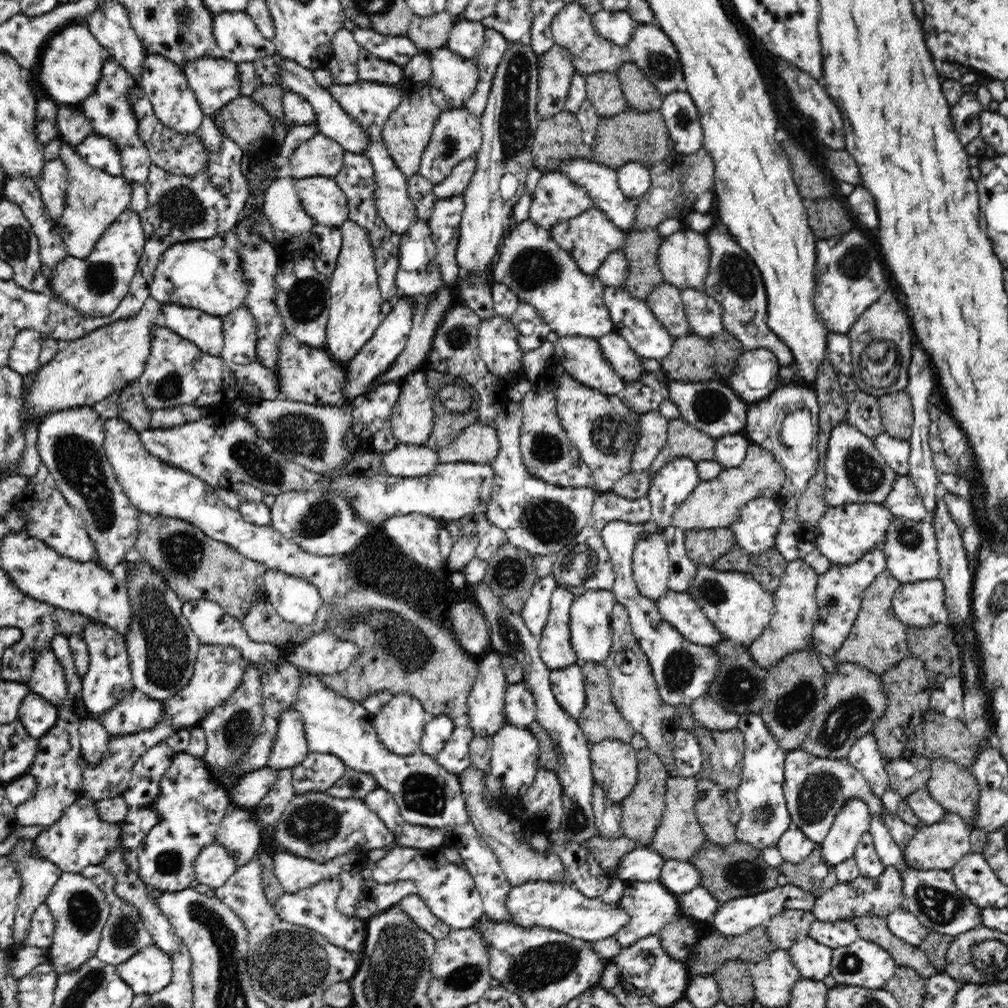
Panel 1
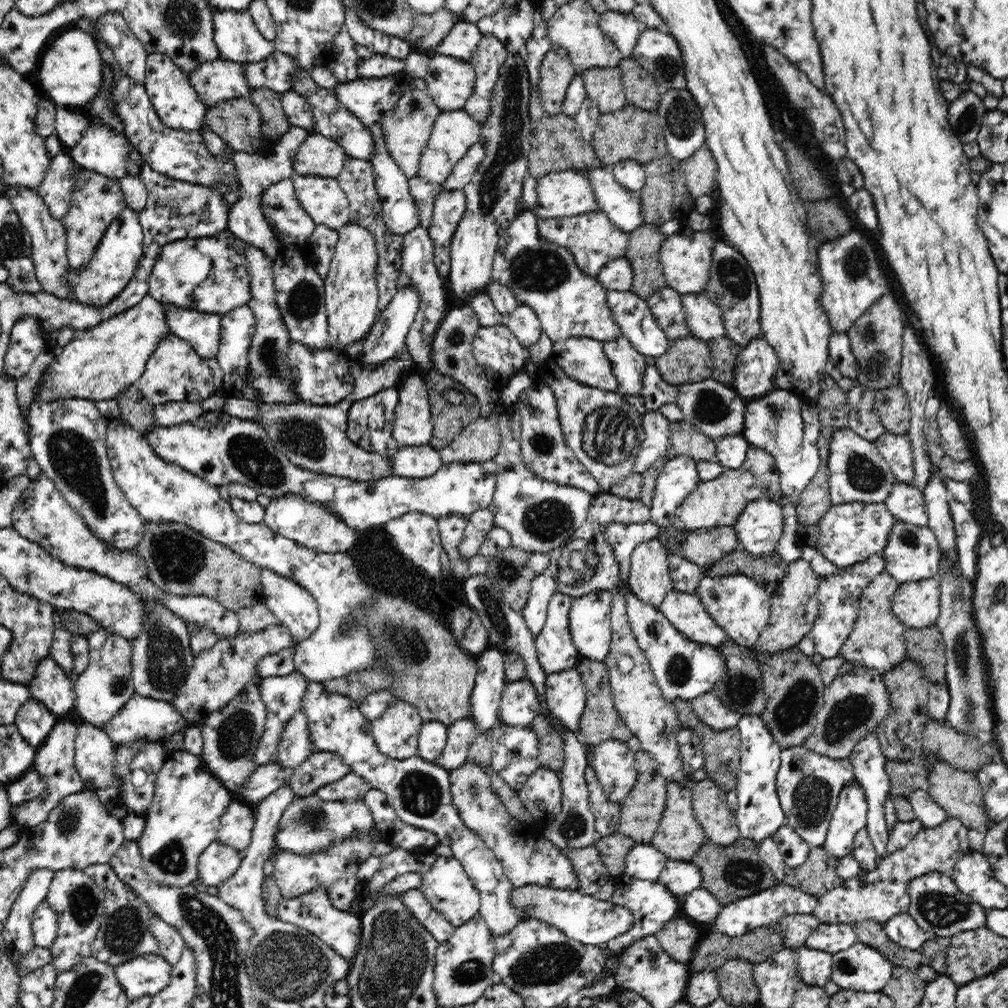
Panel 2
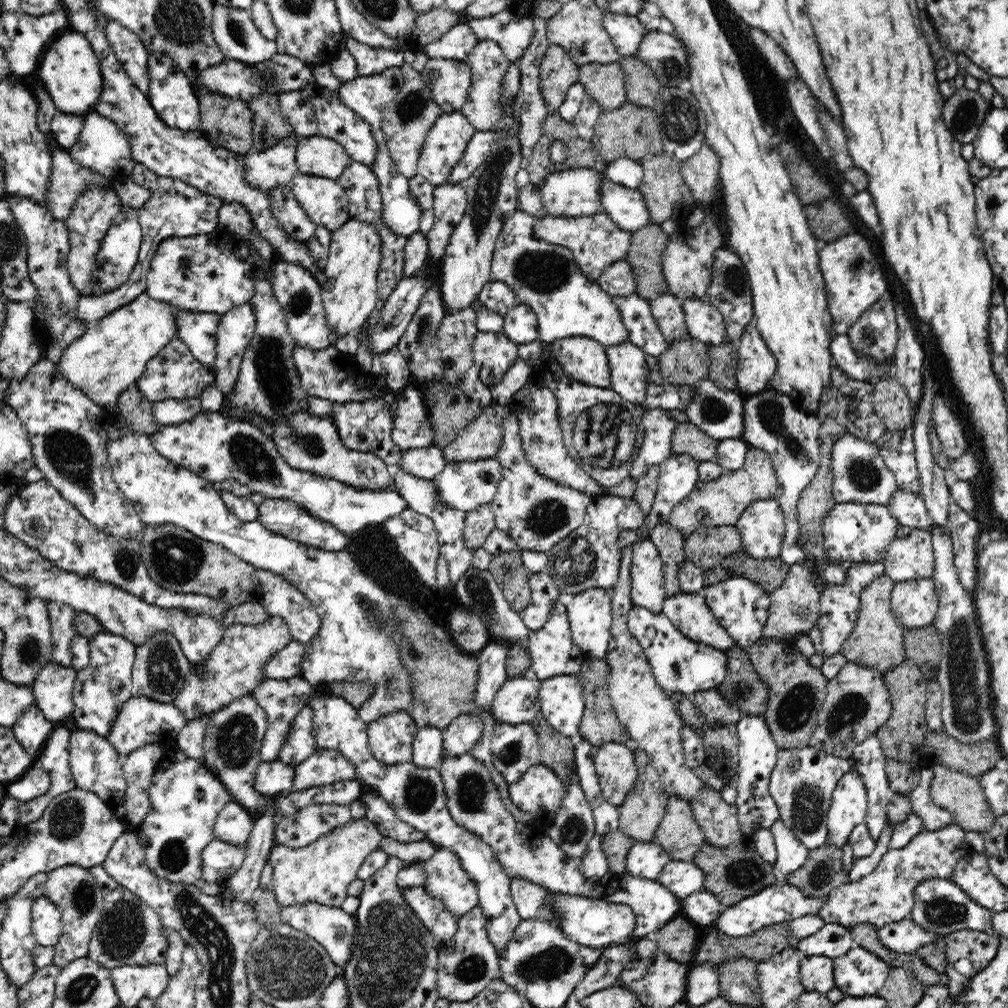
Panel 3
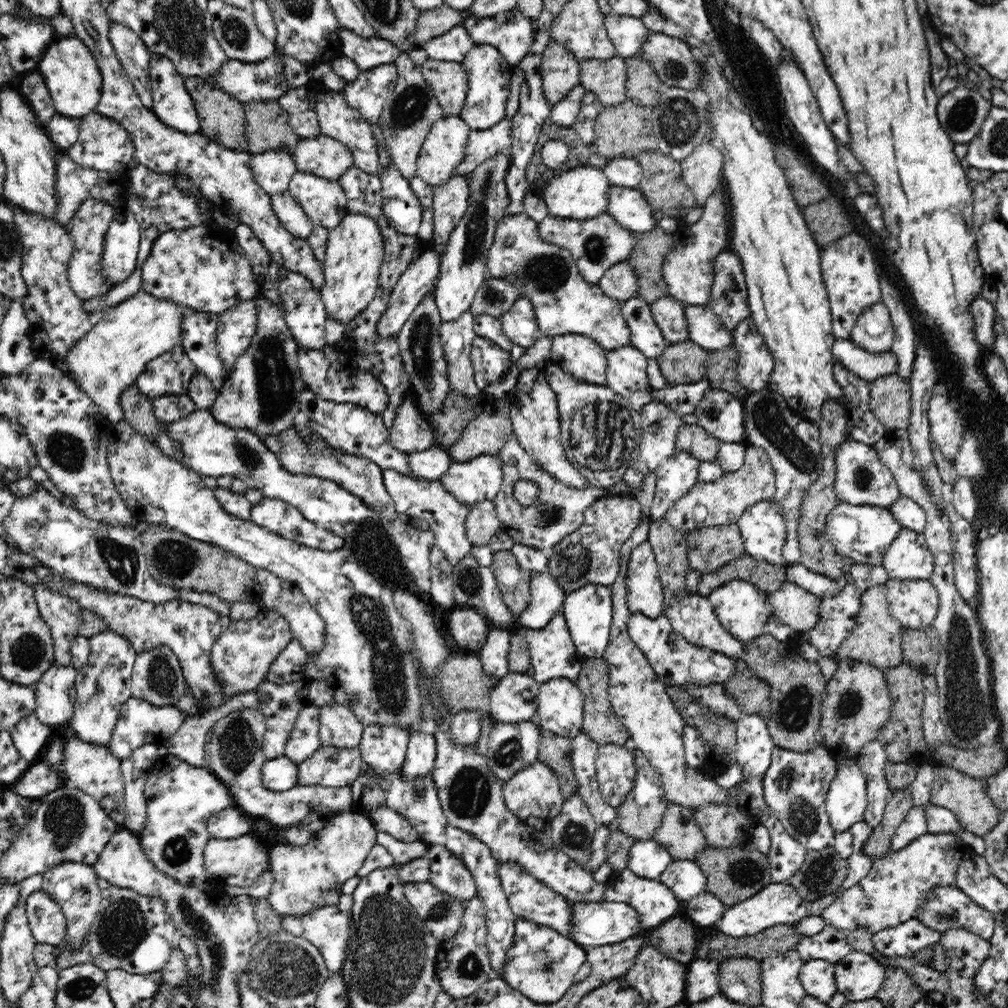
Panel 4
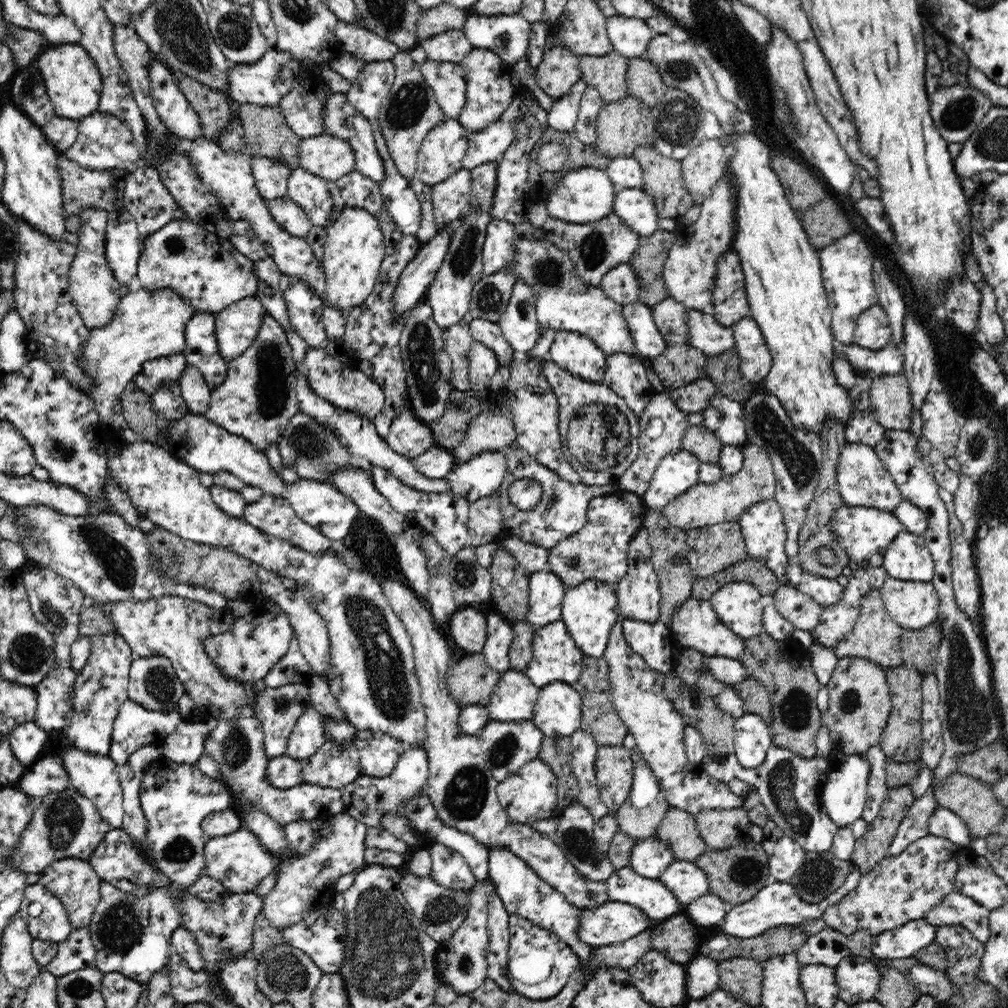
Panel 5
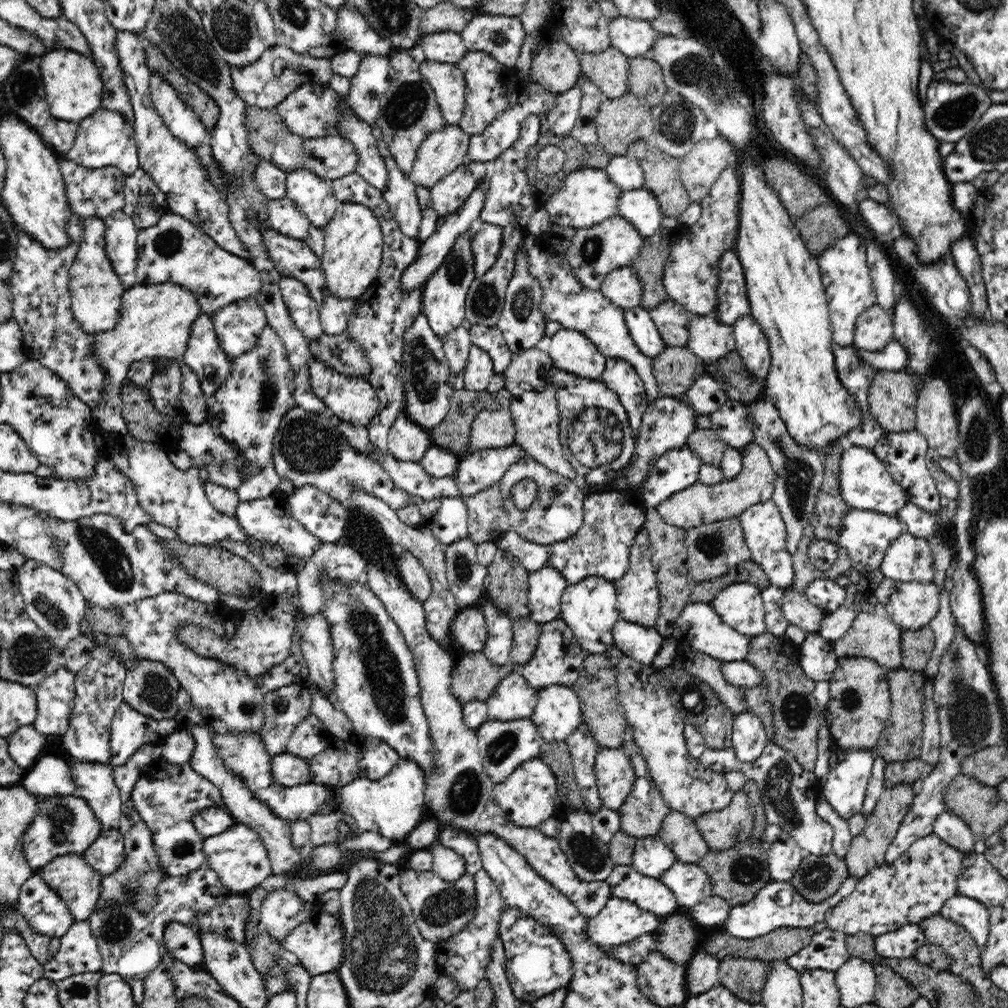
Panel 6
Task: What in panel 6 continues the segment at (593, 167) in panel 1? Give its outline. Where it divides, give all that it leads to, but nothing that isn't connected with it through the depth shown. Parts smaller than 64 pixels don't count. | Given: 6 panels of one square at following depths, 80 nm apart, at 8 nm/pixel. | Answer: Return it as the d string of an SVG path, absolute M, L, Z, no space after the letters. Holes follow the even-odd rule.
M646 188L625 190L619 194L617 212L644 236L656 234L663 218L658 199Z

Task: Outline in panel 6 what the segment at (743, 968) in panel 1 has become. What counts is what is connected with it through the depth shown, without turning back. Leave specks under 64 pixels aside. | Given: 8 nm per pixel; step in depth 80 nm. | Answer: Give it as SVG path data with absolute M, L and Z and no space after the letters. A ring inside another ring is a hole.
M723 958L720 960L719 985L732 995L752 1004L761 1003L770 965L758 959Z

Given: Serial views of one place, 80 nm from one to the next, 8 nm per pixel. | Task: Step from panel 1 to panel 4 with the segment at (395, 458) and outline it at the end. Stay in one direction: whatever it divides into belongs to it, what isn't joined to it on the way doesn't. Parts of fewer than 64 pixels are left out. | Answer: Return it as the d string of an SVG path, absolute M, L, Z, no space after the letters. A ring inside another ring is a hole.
M434 446L422 452L409 454L408 460L411 472L415 476L418 479L429 481L440 480L452 463L451 456L446 448L441 446Z

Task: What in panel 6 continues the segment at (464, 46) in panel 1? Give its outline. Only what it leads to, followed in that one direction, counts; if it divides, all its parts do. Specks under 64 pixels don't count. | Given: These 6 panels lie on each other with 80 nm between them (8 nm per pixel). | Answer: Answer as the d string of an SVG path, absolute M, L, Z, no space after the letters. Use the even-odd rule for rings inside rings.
M443 31L422 34L419 46L427 60L440 63L457 65L467 54L461 34L456 32Z

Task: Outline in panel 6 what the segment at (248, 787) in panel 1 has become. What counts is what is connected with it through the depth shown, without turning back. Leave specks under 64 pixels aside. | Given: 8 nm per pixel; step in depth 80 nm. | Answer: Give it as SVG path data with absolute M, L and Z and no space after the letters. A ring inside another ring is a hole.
M288 752L273 755L271 769L274 782L284 787L312 783L309 760Z

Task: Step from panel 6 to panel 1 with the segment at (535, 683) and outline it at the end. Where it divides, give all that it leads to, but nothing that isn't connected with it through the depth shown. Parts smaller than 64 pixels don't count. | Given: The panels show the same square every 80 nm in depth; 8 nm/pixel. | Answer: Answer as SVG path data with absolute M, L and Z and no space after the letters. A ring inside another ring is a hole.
M560 586L553 592L547 623L539 636L540 658L551 671L580 662L571 644L569 627L574 597Z

